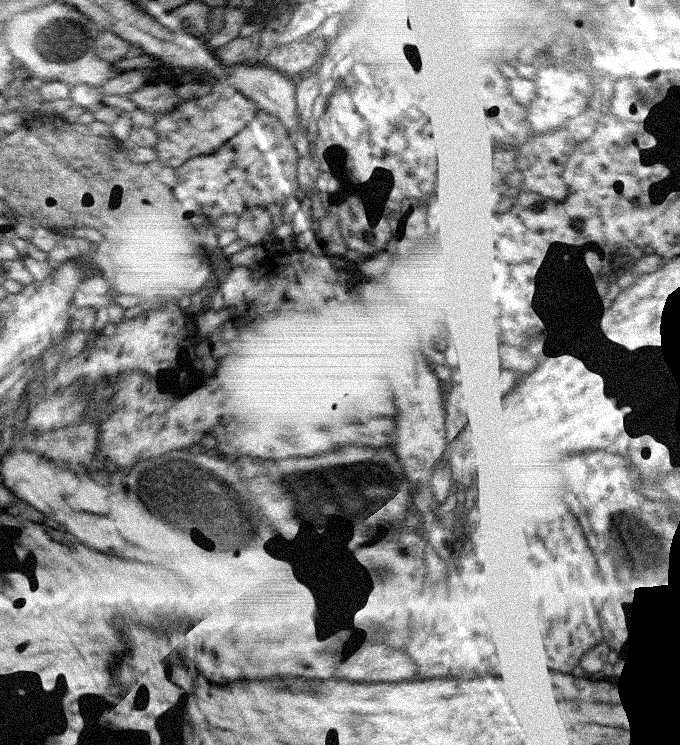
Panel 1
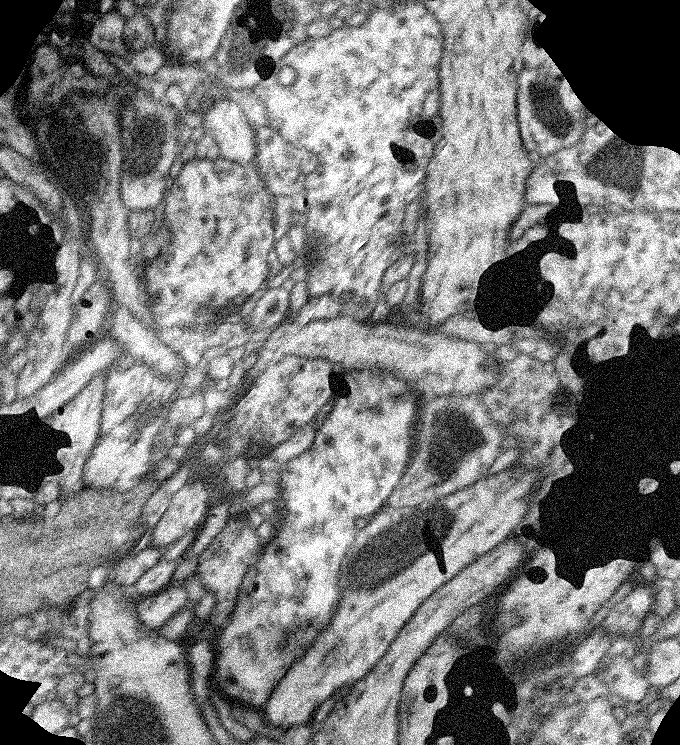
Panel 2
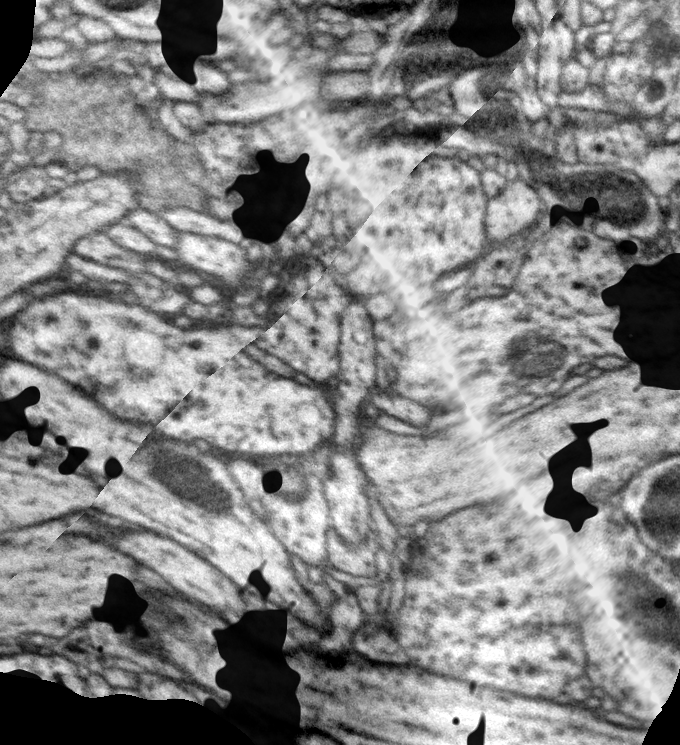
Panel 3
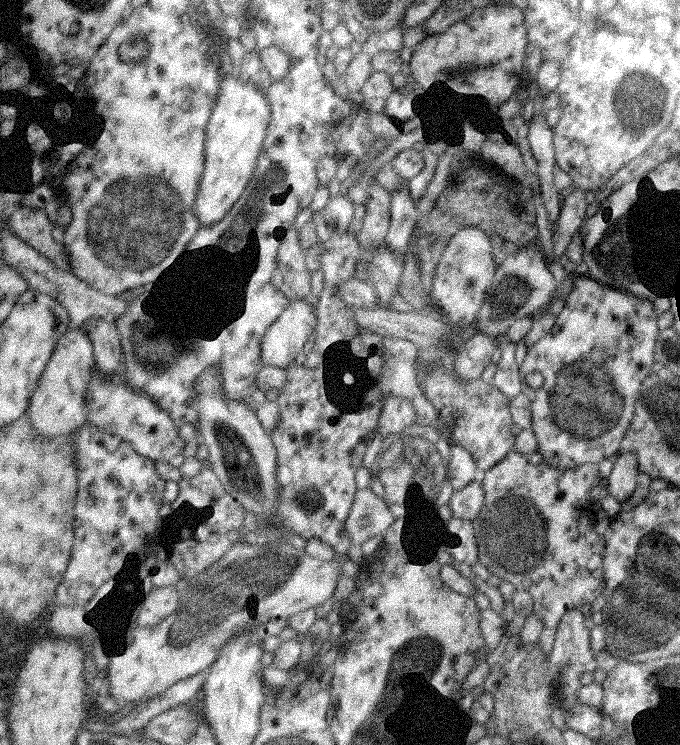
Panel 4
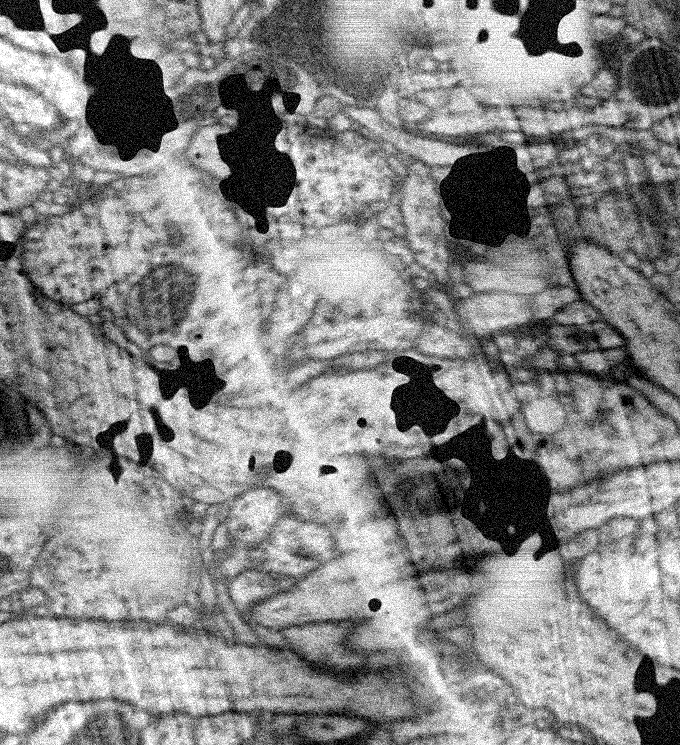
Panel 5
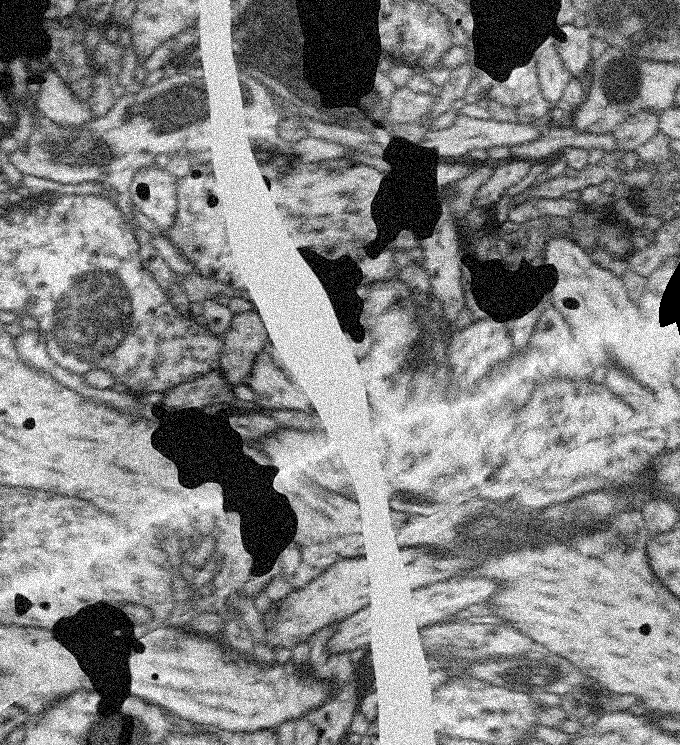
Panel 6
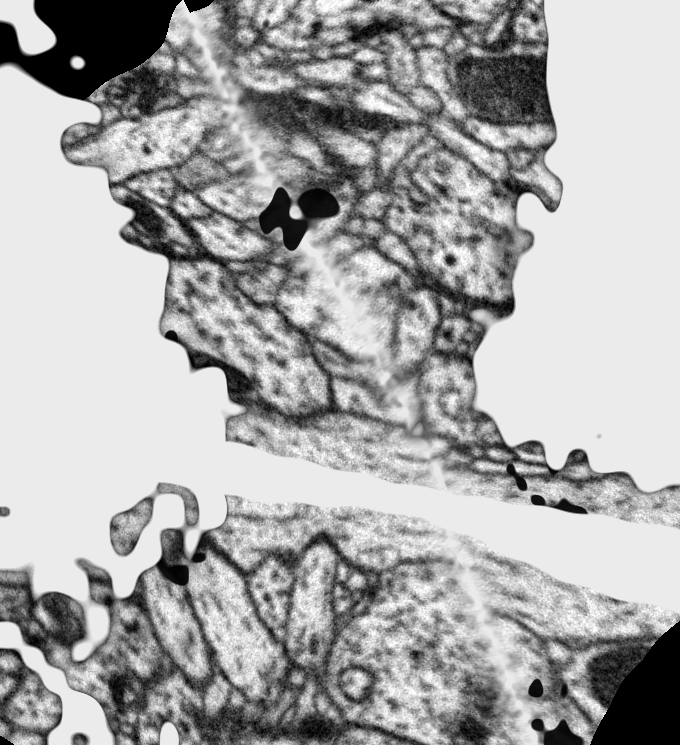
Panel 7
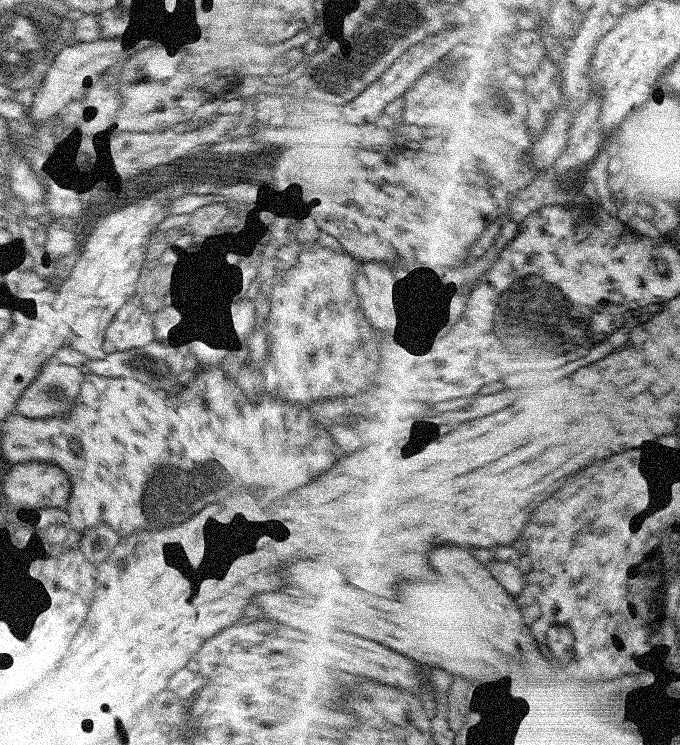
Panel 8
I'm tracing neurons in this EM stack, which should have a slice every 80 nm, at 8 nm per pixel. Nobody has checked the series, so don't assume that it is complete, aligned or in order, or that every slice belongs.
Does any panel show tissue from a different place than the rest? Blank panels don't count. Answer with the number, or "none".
4

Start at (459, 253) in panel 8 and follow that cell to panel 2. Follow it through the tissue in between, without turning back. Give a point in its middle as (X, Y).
(226, 125)

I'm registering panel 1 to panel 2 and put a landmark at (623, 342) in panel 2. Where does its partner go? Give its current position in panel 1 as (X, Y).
(439, 647)

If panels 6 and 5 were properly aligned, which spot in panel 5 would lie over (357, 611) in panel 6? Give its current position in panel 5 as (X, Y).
(369, 621)

